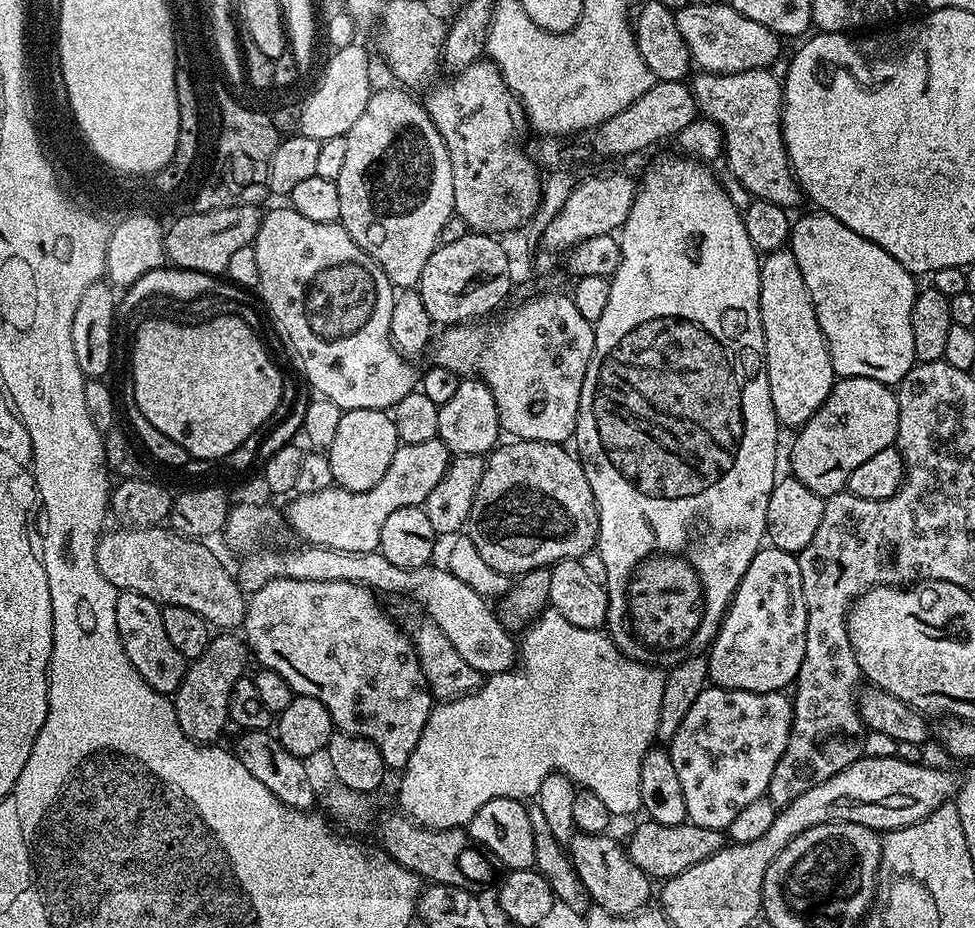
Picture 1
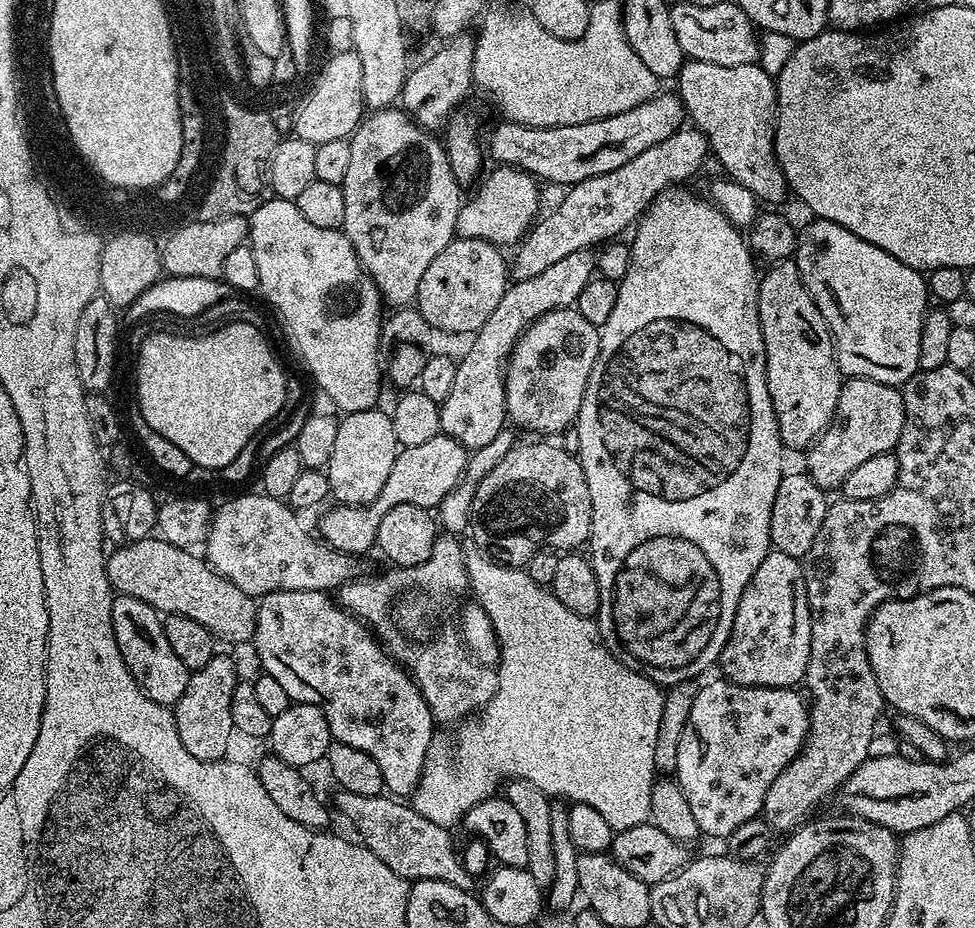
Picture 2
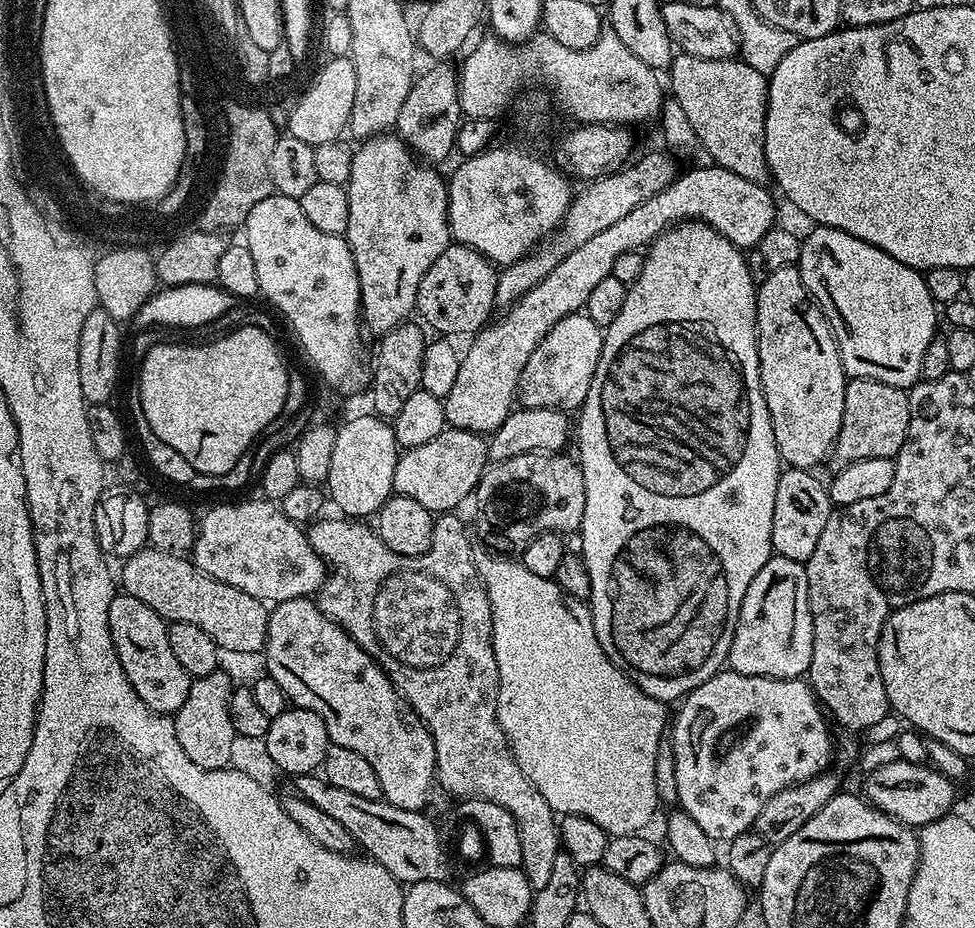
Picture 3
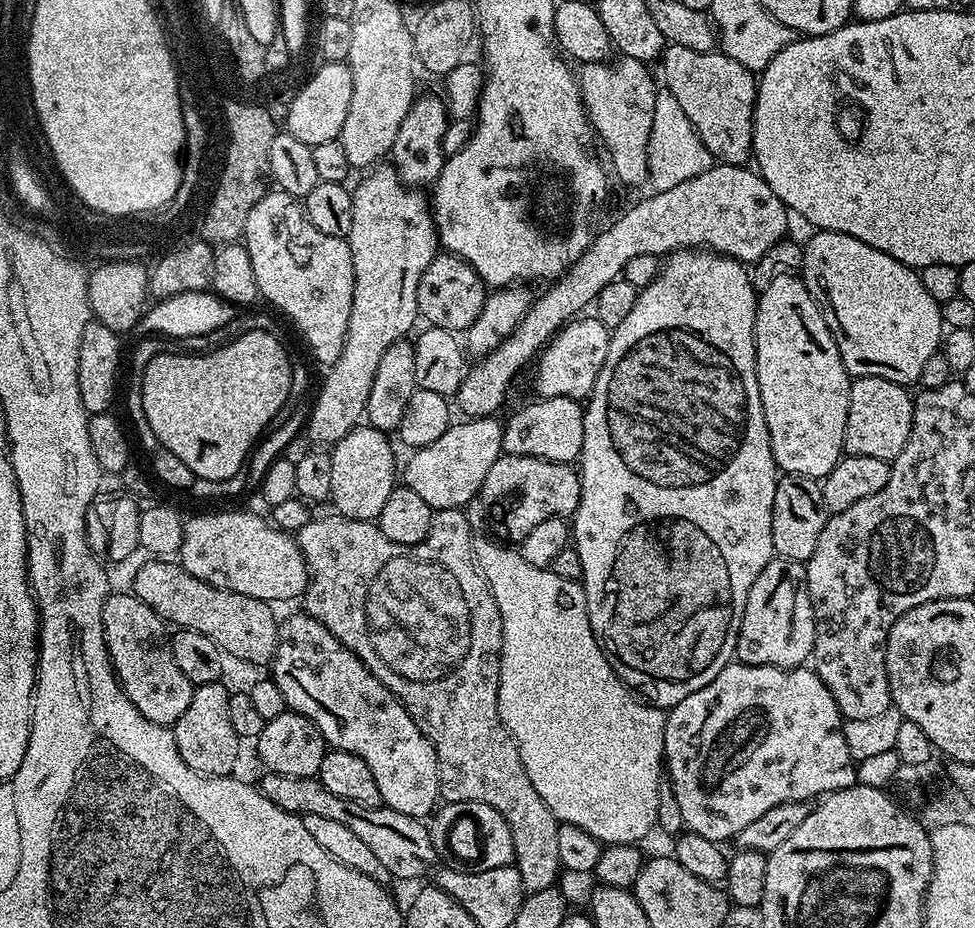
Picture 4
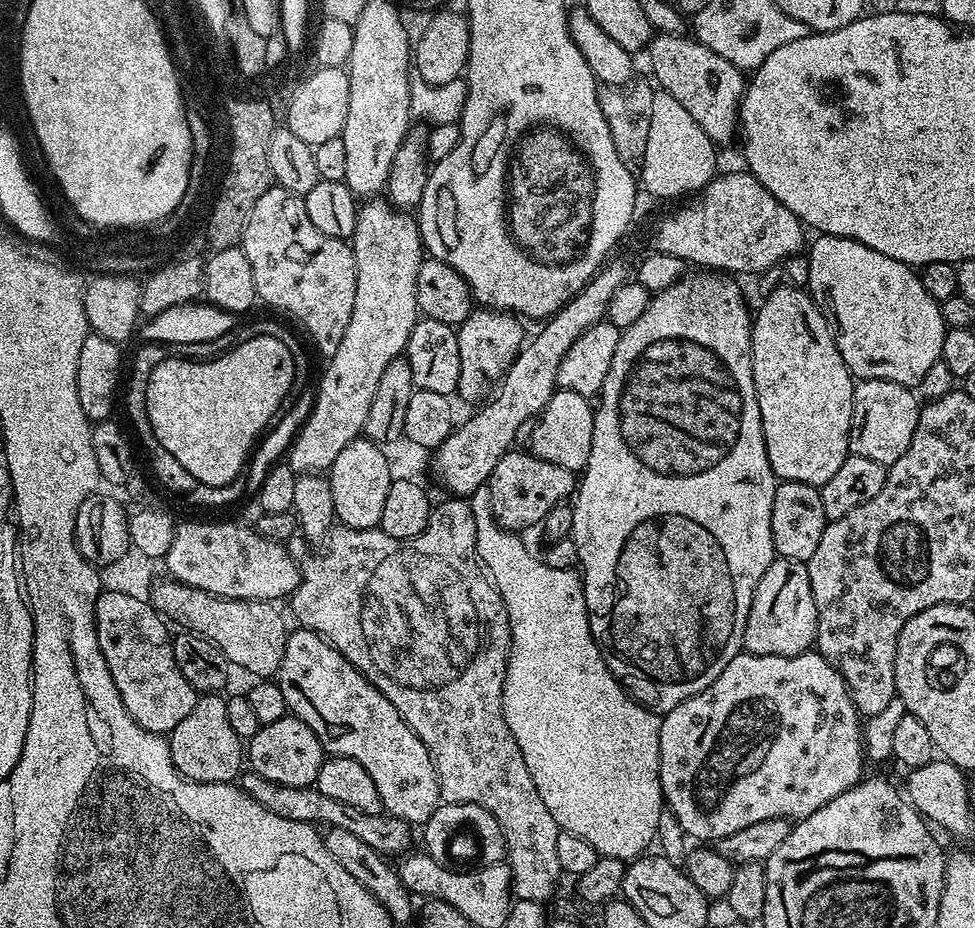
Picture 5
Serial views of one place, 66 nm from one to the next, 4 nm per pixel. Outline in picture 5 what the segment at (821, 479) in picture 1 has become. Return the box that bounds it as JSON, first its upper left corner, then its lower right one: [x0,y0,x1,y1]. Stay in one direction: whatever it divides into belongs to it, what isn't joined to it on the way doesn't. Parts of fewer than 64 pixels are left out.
[848,380,922,466]

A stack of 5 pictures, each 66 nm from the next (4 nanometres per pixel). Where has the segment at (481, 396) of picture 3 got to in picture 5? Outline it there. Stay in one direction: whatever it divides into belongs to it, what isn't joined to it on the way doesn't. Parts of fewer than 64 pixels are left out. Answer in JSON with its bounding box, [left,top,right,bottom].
[651,170,805,274]

